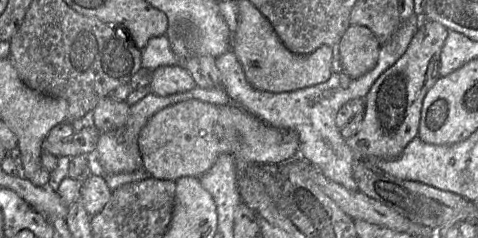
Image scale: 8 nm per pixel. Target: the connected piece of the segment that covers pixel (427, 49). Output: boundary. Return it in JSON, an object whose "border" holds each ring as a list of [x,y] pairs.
{"border":[[[425,21],[414,33],[405,53],[374,82],[365,96],[365,115],[359,131],[345,139],[356,158],[393,159],[401,155],[407,144],[417,137],[422,103],[429,89],[440,78],[441,50],[448,35],[448,29],[436,21]]]}

